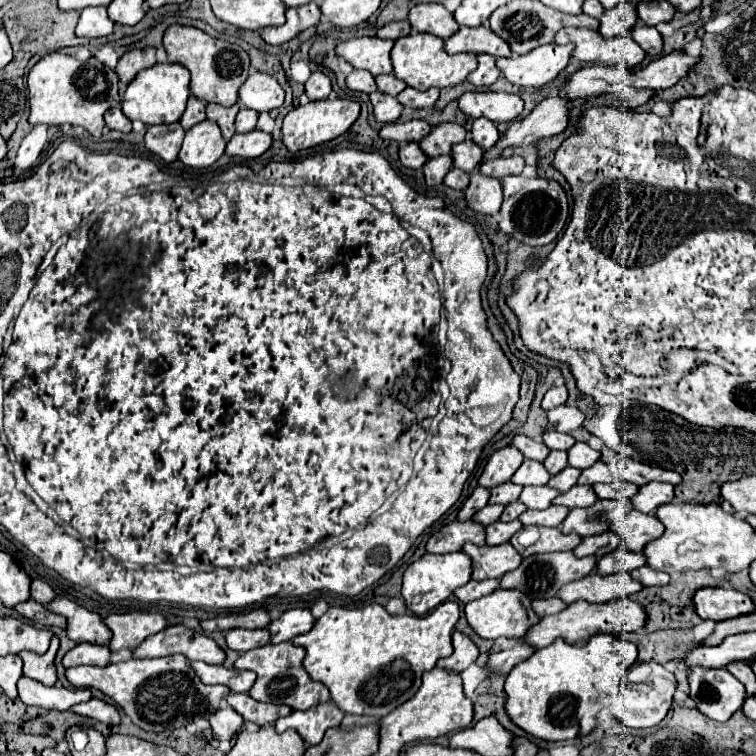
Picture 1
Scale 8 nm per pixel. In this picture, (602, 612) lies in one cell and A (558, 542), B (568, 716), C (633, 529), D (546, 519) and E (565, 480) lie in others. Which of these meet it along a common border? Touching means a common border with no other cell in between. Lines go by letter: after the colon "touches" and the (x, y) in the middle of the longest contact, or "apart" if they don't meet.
A: apart
B: touches (579, 645)
C: apart
D: apart
E: apart

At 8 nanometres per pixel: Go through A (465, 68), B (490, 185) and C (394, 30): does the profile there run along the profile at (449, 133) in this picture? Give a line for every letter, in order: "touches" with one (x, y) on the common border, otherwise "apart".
A: apart
B: apart
C: apart

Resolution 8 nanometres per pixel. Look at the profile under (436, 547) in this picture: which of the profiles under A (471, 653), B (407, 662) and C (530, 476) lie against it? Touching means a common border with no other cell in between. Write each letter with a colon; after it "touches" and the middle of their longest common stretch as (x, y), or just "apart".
A: apart
B: apart
C: apart

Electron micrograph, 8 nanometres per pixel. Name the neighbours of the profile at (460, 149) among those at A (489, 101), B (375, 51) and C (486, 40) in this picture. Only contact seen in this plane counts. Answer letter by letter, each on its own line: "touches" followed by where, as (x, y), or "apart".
A: apart
B: apart
C: apart

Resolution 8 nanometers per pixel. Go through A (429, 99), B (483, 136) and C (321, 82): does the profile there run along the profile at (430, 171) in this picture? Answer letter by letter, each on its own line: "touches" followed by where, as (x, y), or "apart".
A: apart
B: apart
C: apart

